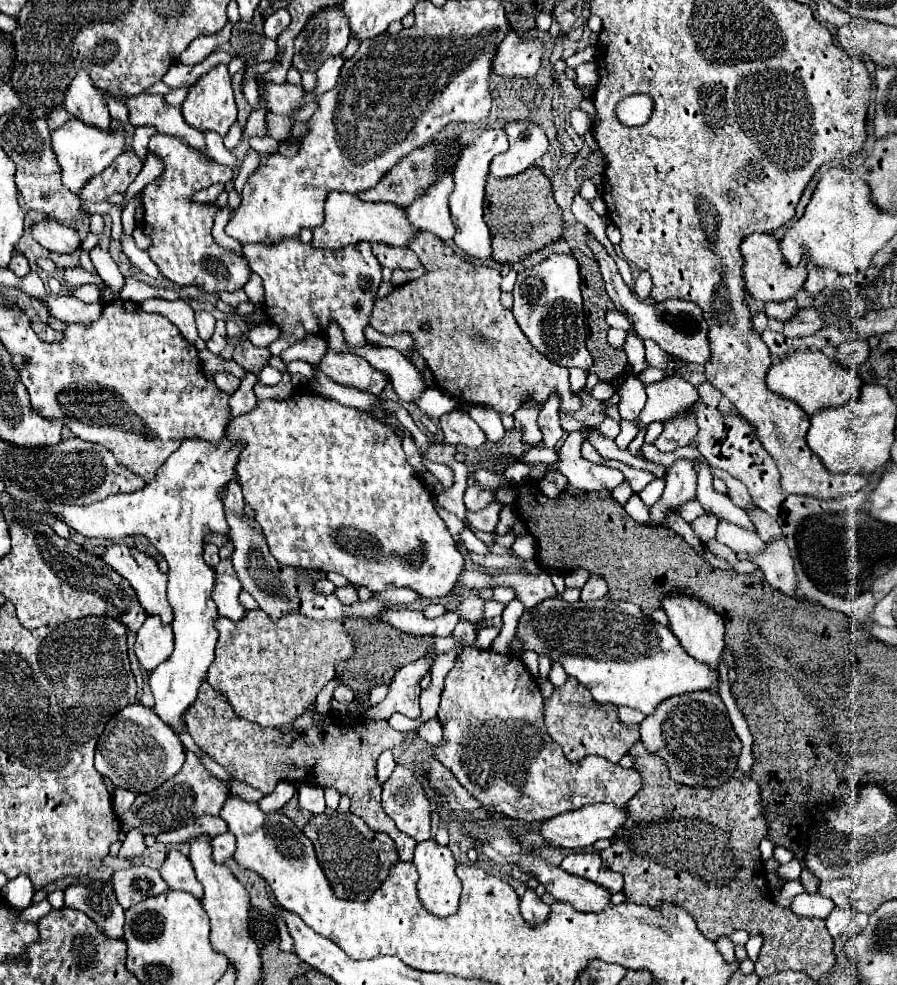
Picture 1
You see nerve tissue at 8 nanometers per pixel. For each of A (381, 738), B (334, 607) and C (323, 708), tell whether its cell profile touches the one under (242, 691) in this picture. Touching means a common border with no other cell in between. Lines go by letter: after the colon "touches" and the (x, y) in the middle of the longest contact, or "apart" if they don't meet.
A: touches (251, 720)
B: touches (299, 613)
C: touches (321, 688)

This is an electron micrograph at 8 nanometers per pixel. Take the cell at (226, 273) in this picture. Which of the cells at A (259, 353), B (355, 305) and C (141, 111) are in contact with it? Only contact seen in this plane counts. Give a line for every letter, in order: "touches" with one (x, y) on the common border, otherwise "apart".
A: apart
B: touches (248, 263)
C: touches (186, 144)

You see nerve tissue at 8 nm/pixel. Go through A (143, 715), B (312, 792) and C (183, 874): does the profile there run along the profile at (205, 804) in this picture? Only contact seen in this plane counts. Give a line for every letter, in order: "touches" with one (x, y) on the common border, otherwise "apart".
A: touches (165, 780)
B: apart
C: apart

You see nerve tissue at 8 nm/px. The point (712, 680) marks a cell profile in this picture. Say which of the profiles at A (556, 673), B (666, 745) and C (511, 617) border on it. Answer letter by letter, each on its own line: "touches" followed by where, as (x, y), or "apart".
A: touches (562, 667)
B: touches (680, 695)
C: touches (518, 622)

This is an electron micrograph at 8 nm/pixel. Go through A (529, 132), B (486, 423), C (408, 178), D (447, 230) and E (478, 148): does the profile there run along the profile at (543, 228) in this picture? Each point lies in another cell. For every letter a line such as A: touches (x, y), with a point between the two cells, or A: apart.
A: touches (512, 175)
B: apart
C: apart
D: apart
E: touches (483, 215)

